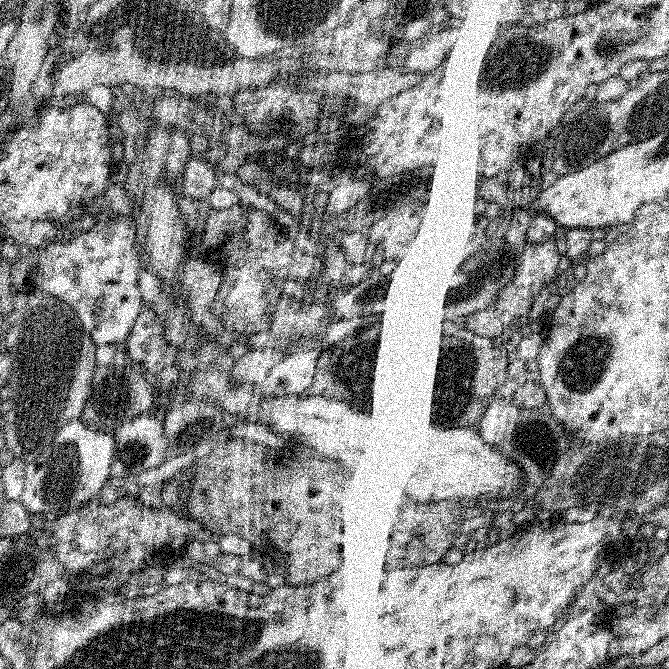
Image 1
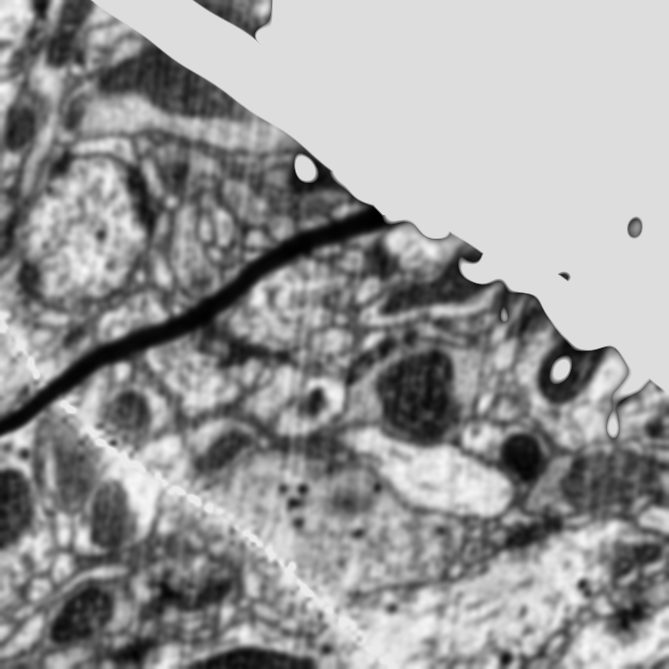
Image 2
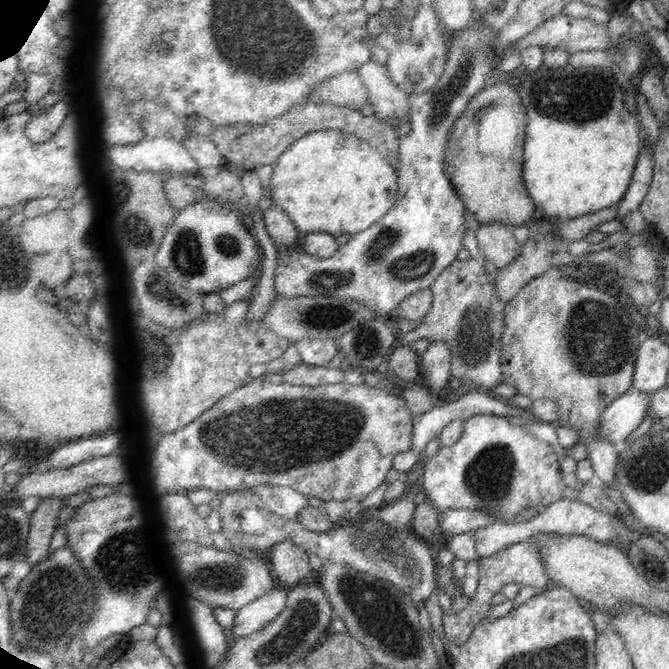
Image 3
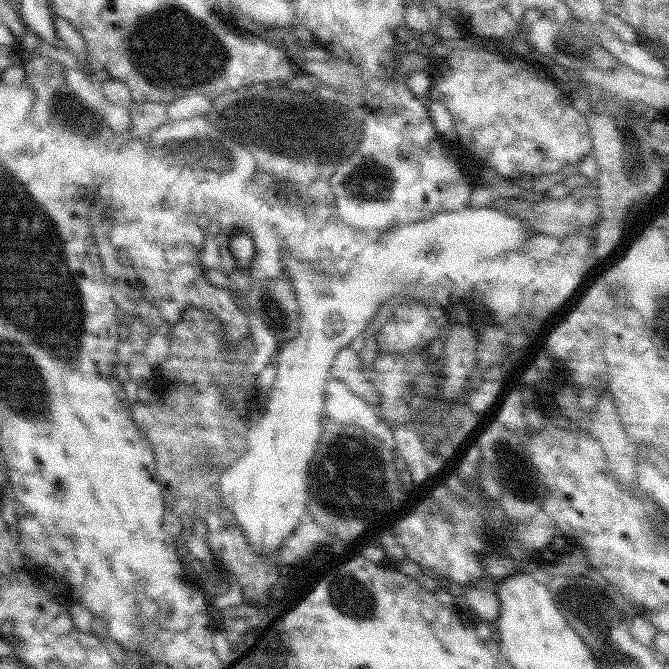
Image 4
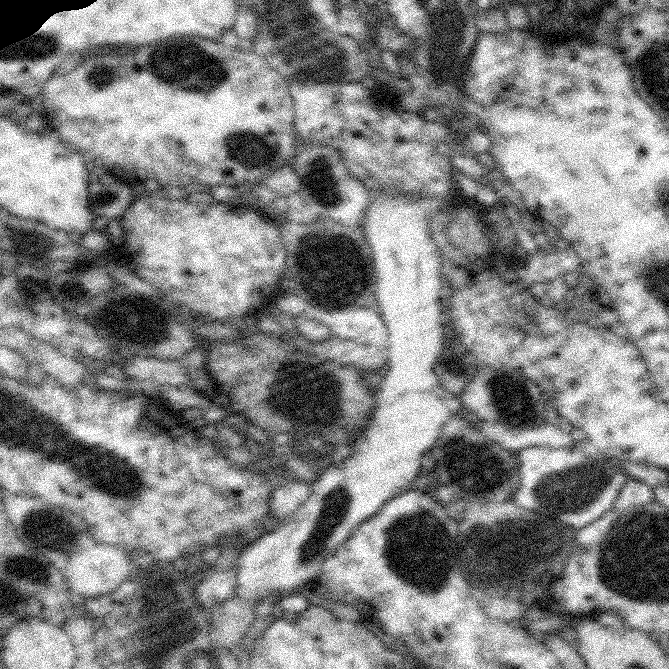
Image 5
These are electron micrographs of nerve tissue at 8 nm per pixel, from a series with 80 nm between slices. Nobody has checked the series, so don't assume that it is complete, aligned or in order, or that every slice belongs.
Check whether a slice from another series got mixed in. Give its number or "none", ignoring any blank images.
3

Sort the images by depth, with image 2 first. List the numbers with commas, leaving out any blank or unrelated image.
2, 1, 4, 5

